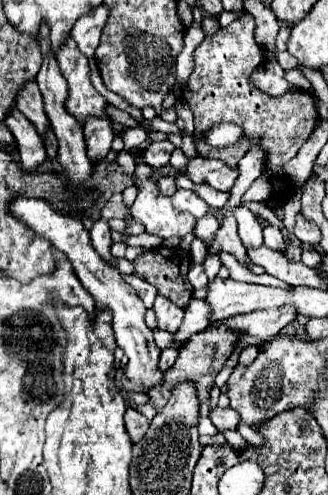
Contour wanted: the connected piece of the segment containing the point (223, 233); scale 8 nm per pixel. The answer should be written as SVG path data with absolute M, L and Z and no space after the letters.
M232 214L226 216L224 226L220 226L212 248L208 248L208 254L216 254L216 252L220 252L220 250L226 250L226 252L234 254L236 260L238 260L242 266L248 266L248 264L250 264L250 258L248 258L248 254L246 254L246 248L242 246L240 236L238 236L236 218L234 218Z

